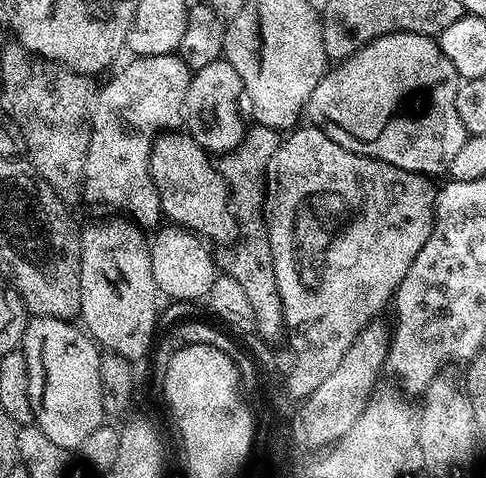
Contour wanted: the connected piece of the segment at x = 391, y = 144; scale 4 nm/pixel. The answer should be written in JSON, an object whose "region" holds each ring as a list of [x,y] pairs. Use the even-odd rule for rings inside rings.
{"region":[[[394,32],[366,44],[321,78],[318,88],[310,92],[306,118],[311,125],[330,136],[334,144],[342,144],[355,154],[377,158],[415,174],[444,174],[462,144],[470,136],[458,120],[458,88],[460,73],[446,60],[435,37],[414,32]]]}

